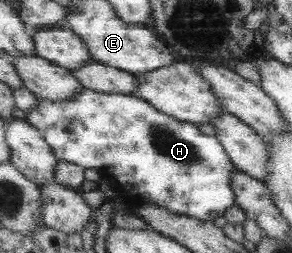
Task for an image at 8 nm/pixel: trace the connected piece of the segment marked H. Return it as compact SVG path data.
M85 88L77 96L69 100L57 102L37 97L37 101L38 104L27 113L27 120L35 126L35 128L40 129L40 131L45 134L46 141L52 146L52 150L56 153L57 158L60 160L68 160L83 168L95 168L101 172L103 169L108 168L108 174L117 178L120 184L119 188L123 194L126 195L127 192L131 190L130 199L127 200L127 203L130 205L137 205L141 202L144 202L144 204L156 204L161 208L168 208L171 212L176 212L177 214L184 214L185 216L192 216L199 220L209 221L213 221L215 218L219 218L219 216L224 216L229 208L233 208L237 205L236 192L232 184L234 174L238 168L233 164L229 154L227 154L225 146L221 144L216 137L211 138L211 136L205 136L205 134L201 132L199 125L177 120L173 118L173 116L169 116L161 112L160 109L155 108L149 101L133 94L97 92L96 90Z

